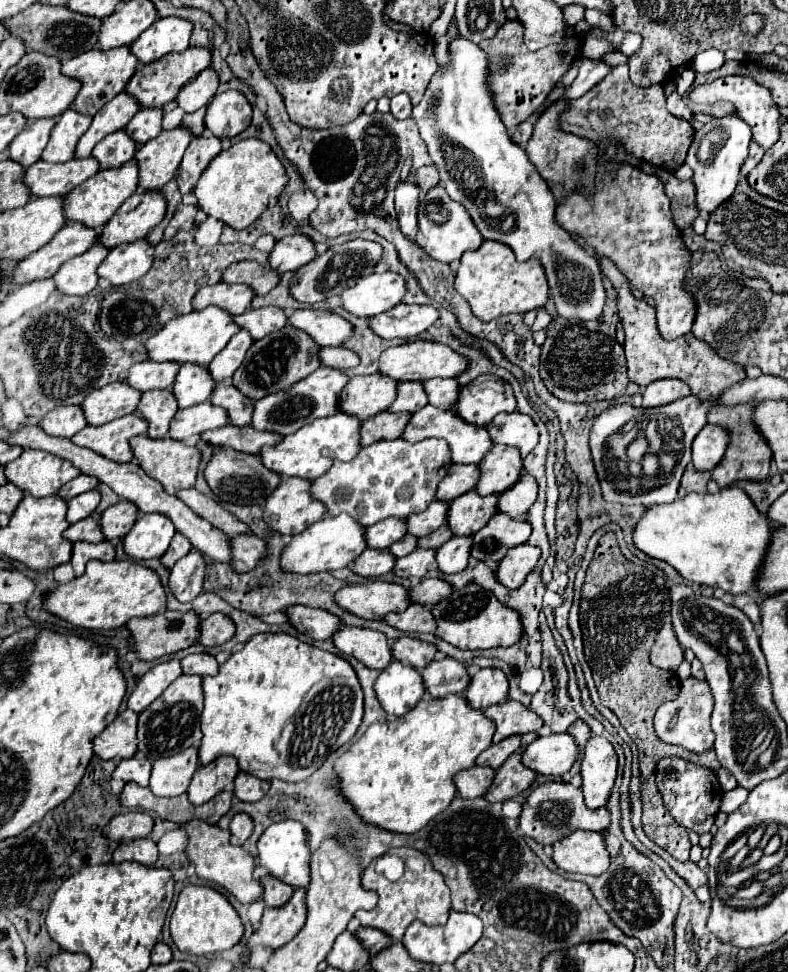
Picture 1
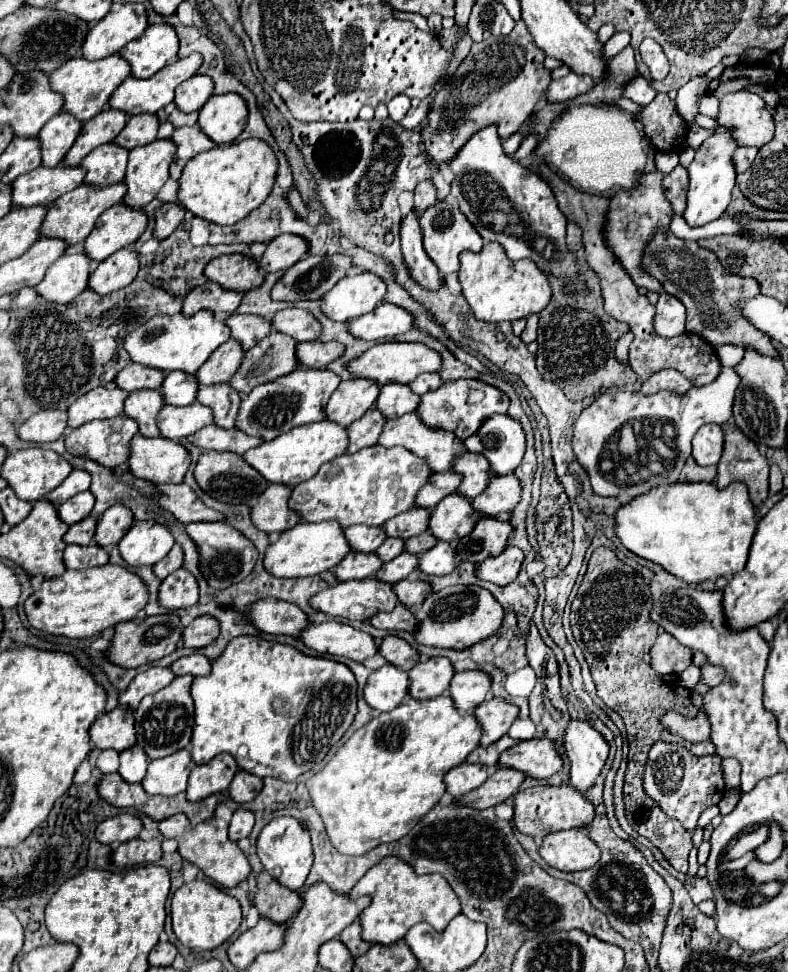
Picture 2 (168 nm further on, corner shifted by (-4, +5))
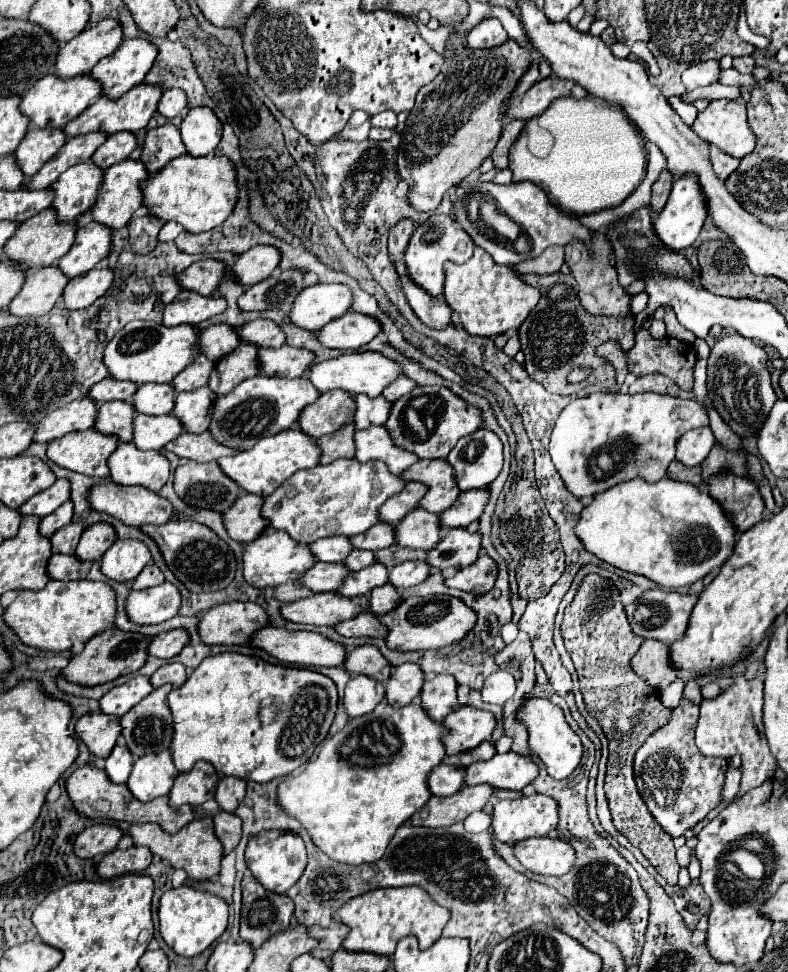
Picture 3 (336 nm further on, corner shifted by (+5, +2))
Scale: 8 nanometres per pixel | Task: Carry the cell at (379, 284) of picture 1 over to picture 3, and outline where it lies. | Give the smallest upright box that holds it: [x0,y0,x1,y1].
[289,284,351,332]

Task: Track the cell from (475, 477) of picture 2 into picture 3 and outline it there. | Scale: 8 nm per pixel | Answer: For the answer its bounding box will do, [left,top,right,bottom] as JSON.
[401,460,459,512]

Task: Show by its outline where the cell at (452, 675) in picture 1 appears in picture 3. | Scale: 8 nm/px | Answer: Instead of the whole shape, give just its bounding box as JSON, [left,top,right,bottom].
[385,664,423,708]

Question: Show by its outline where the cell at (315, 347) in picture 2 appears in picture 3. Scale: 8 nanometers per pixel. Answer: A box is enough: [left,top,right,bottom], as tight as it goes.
[257,346,313,378]

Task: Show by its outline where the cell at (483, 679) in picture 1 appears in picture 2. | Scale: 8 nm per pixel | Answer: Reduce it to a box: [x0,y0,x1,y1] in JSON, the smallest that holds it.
[450,671,492,711]

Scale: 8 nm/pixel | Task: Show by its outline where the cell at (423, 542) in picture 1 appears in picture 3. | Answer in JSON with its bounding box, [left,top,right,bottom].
[375,544,419,568]

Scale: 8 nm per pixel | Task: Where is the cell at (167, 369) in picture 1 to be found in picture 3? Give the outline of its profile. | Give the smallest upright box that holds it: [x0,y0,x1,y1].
[89,376,137,404]

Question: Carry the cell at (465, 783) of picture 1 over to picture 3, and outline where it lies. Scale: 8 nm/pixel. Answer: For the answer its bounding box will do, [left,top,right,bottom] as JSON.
[427,764,465,796]

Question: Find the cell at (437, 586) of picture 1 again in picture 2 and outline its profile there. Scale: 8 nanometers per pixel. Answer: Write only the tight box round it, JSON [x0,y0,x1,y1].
[394,579,432,607]

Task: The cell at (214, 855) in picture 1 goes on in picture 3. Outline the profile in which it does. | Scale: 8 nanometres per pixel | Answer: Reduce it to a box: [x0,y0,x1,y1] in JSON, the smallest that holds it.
[129,818,223,880]

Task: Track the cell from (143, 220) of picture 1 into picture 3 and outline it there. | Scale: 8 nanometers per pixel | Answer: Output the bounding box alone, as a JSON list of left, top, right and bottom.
[57,222,111,278]

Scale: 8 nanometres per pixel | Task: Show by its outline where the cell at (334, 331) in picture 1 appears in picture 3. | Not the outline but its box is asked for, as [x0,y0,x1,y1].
[239,320,285,348]

